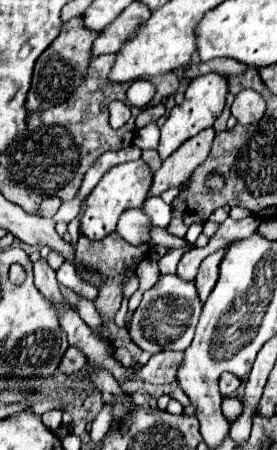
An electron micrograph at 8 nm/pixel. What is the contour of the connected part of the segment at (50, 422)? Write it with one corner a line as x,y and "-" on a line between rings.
49,411
49,413
41,415
41,419
49,431
55,431
61,425
61,411

